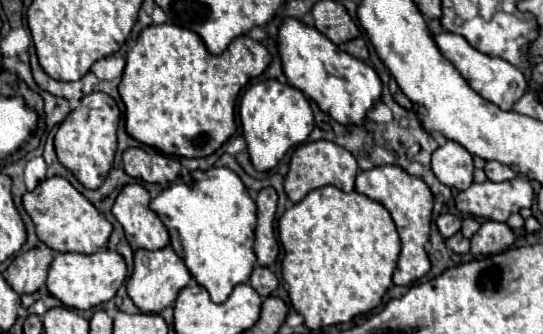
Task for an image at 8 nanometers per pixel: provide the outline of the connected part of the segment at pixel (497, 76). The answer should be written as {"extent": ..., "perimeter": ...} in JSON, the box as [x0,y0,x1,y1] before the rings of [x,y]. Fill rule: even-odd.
{"extent":[433,32,527,110],"perimeter":[[[441,32],[433,36],[433,42],[437,44],[439,52],[459,70],[459,74],[469,82],[469,86],[485,100],[493,102],[495,106],[499,106],[501,110],[511,110],[513,104],[523,96],[523,92],[527,90],[527,80],[521,74],[519,68],[515,68],[513,64],[509,64],[507,60],[501,58],[493,58],[487,56],[475,48],[471,48],[467,44],[467,40],[463,40],[463,36],[453,34],[453,32]]]}

